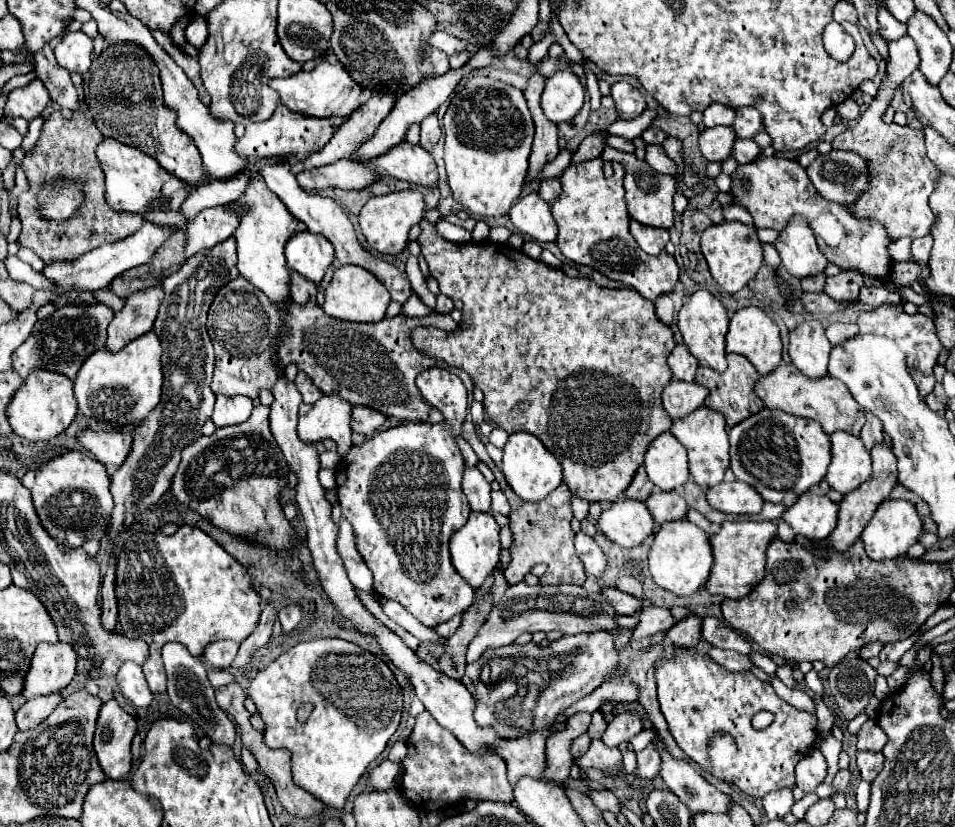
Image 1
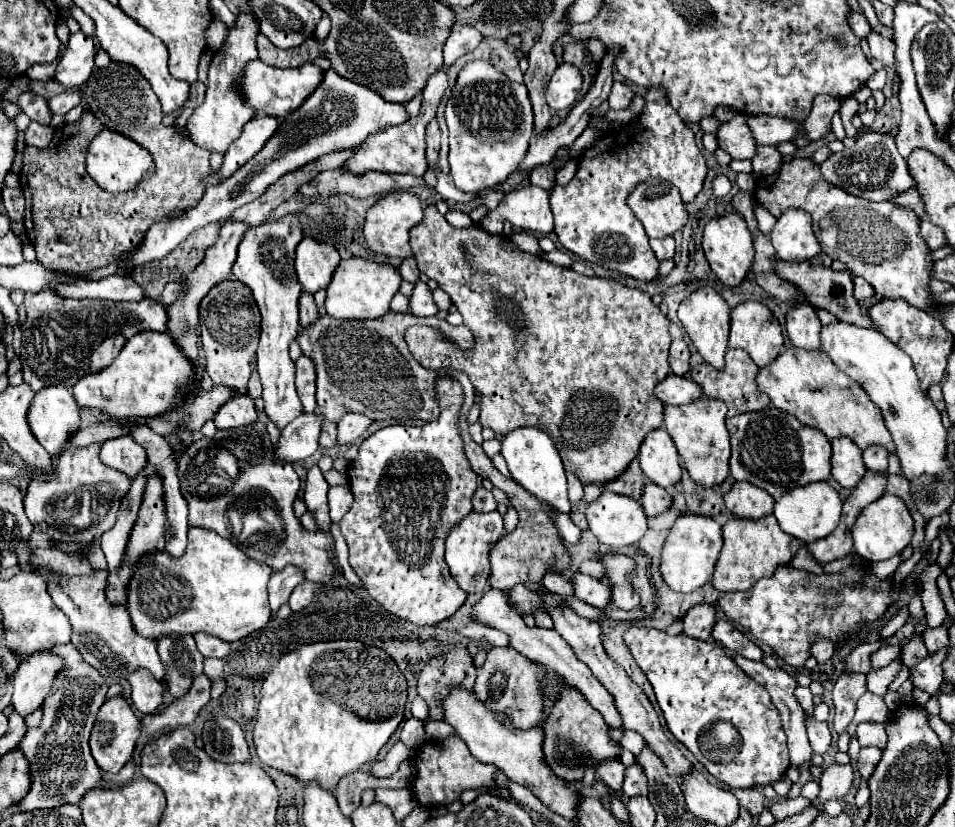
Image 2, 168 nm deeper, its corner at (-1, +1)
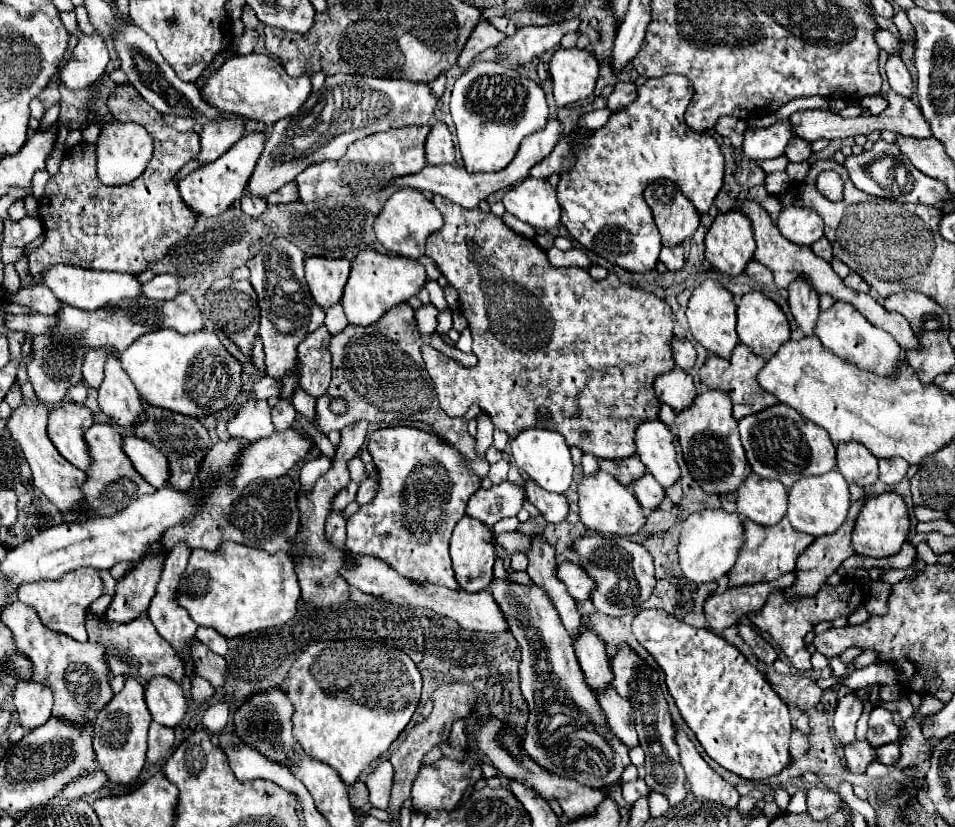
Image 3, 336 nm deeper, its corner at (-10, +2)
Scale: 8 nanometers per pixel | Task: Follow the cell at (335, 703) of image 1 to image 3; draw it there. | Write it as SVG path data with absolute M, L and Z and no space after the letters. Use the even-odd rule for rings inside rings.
M319 641L311 643L289 669L289 699L295 703L293 731L303 749L339 771L345 783L355 783L357 777L383 753L411 721L421 699L421 673L413 659L385 645L383 641Z

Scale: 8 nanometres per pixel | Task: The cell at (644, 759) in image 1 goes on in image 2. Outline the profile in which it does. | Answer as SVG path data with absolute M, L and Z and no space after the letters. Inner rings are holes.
M634 760L632 766L626 768L626 774L624 774L624 786L622 786L622 792L626 796L646 796L648 794L648 780L646 780L646 774L642 770L642 766Z

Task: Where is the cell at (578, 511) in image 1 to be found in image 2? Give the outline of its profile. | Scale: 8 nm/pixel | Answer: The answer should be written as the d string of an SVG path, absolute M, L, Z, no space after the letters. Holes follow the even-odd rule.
M568 472L568 498L572 506L576 506L584 498L584 486L572 472Z

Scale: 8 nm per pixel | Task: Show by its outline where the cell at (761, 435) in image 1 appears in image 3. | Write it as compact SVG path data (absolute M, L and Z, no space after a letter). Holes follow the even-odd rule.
M783 403L743 417L739 421L739 433L753 473L757 473L763 479L777 479L787 489L801 477L823 475L835 469L837 465L835 445L829 439L827 431L823 431L811 421L805 421L795 409Z

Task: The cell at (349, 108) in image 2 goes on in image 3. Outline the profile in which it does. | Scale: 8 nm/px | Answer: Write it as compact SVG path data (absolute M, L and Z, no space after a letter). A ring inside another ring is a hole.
M345 73L331 75L295 115L279 119L273 125L269 137L265 139L265 155L261 155L255 175L251 175L249 193L265 197L267 193L293 181L309 165L325 159L341 159L347 147L365 135L405 125L431 125L437 101L439 97L433 95L429 83Z

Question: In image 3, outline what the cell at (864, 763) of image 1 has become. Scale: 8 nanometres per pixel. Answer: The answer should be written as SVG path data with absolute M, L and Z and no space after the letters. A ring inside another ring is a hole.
M887 743L883 747L877 749L877 761L881 761L883 765L895 765L901 757L901 745L899 743Z

